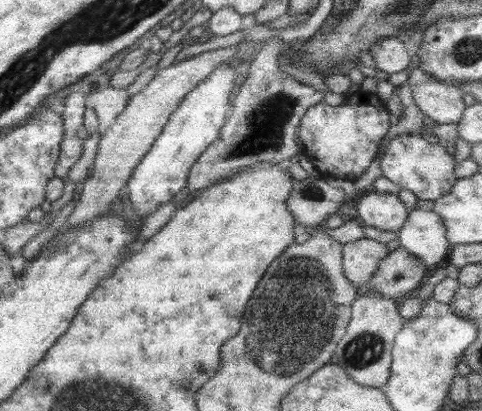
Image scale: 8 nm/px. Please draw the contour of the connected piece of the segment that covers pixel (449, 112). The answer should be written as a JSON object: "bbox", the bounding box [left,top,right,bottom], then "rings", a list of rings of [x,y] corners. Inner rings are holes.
{"bbox":[408,67,466,124],"rings":[[[420,67],[414,68],[408,78],[415,105],[436,124],[457,124],[466,106],[460,89],[434,79]]]}

